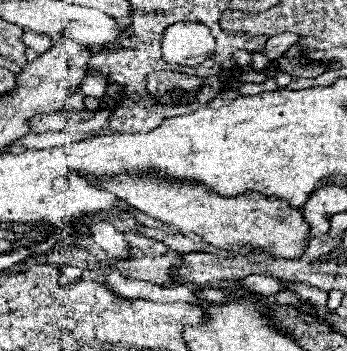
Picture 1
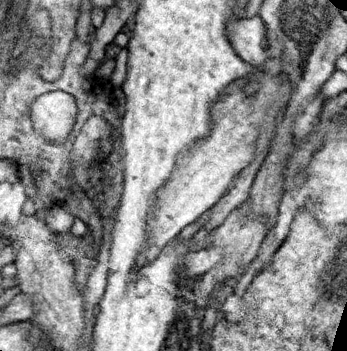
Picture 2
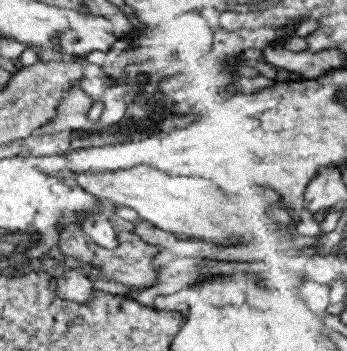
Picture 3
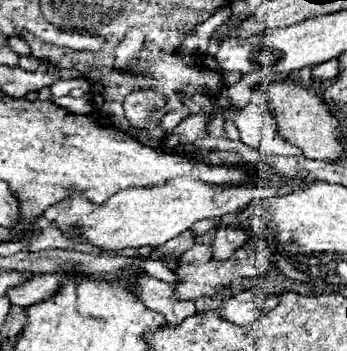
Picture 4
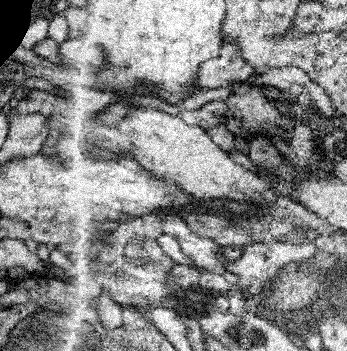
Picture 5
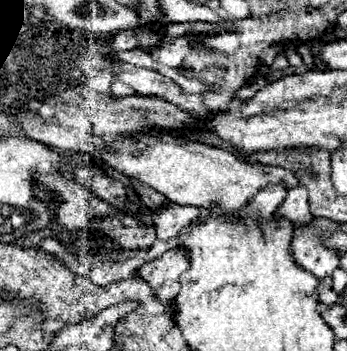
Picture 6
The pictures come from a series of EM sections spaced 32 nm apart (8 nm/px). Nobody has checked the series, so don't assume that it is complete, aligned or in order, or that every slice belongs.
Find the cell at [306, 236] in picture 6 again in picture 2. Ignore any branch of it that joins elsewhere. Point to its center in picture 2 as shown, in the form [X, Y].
[304, 122]

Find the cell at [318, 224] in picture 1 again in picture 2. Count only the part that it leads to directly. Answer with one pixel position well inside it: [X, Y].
[249, 40]

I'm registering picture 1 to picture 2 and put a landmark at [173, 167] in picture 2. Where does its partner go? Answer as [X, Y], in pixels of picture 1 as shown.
[181, 172]

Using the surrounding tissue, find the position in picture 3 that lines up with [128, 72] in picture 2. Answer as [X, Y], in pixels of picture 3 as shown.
[253, 92]

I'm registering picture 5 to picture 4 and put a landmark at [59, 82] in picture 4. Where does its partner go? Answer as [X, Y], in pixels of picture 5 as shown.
[54, 264]

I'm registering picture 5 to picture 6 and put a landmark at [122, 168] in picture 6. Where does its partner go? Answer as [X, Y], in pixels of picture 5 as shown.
[249, 175]

